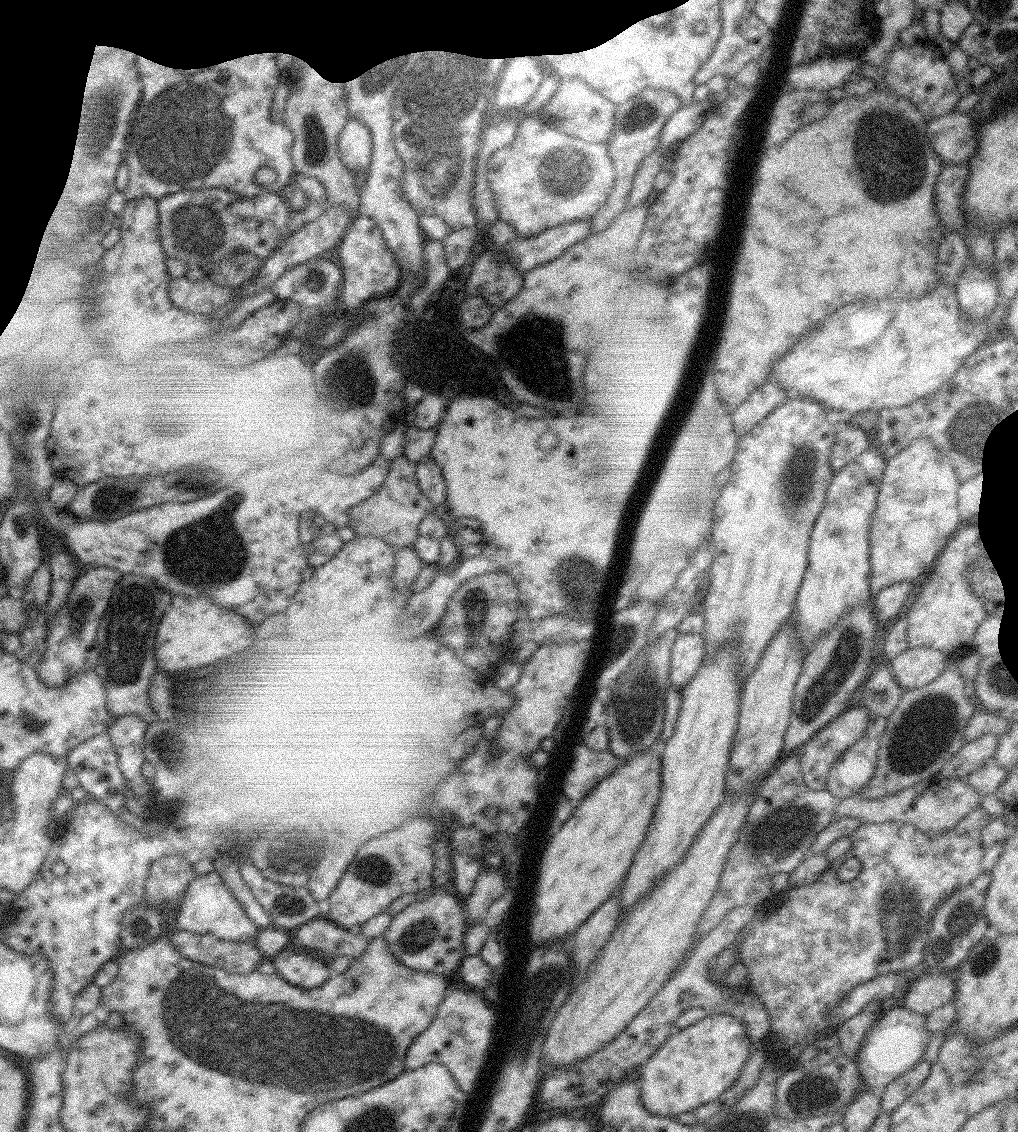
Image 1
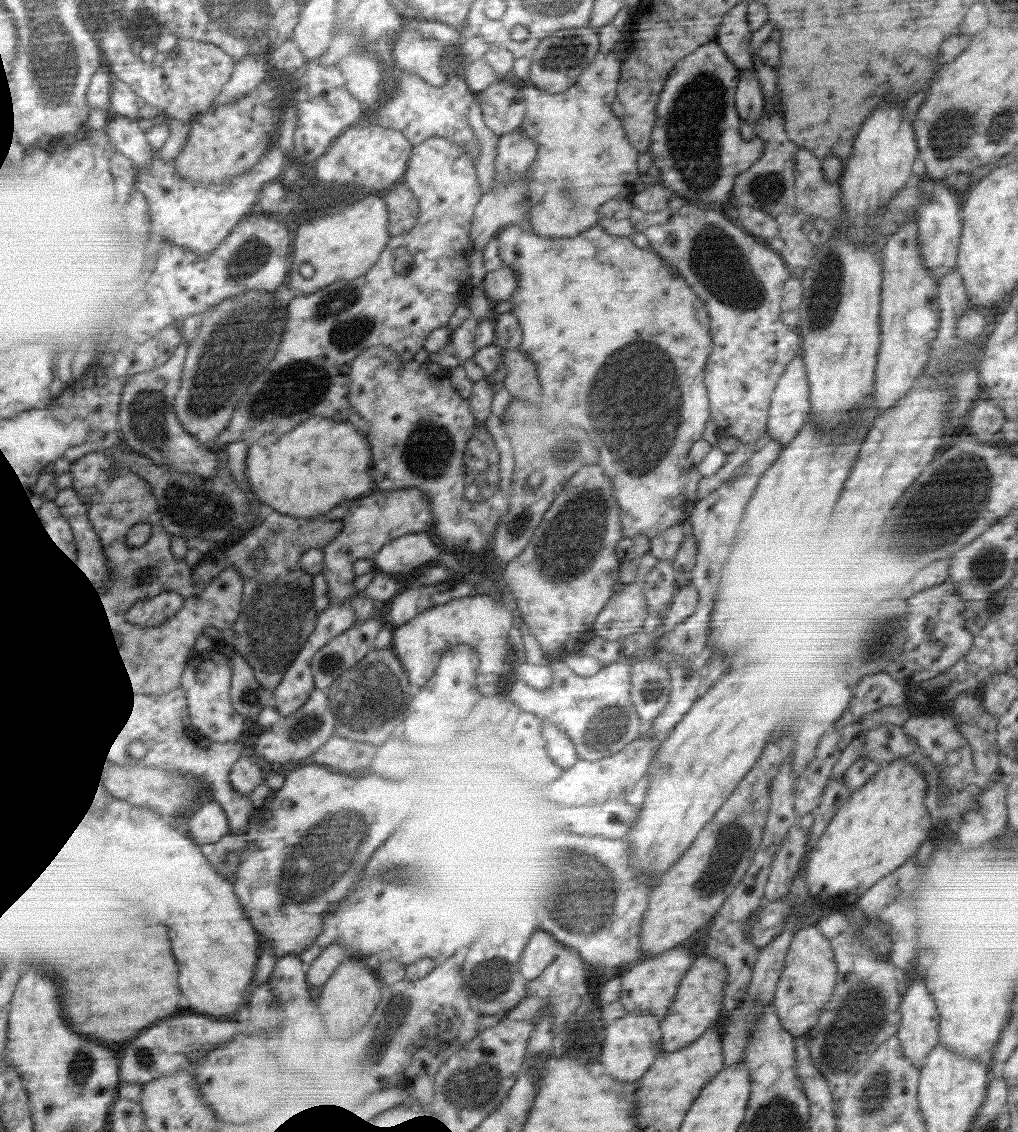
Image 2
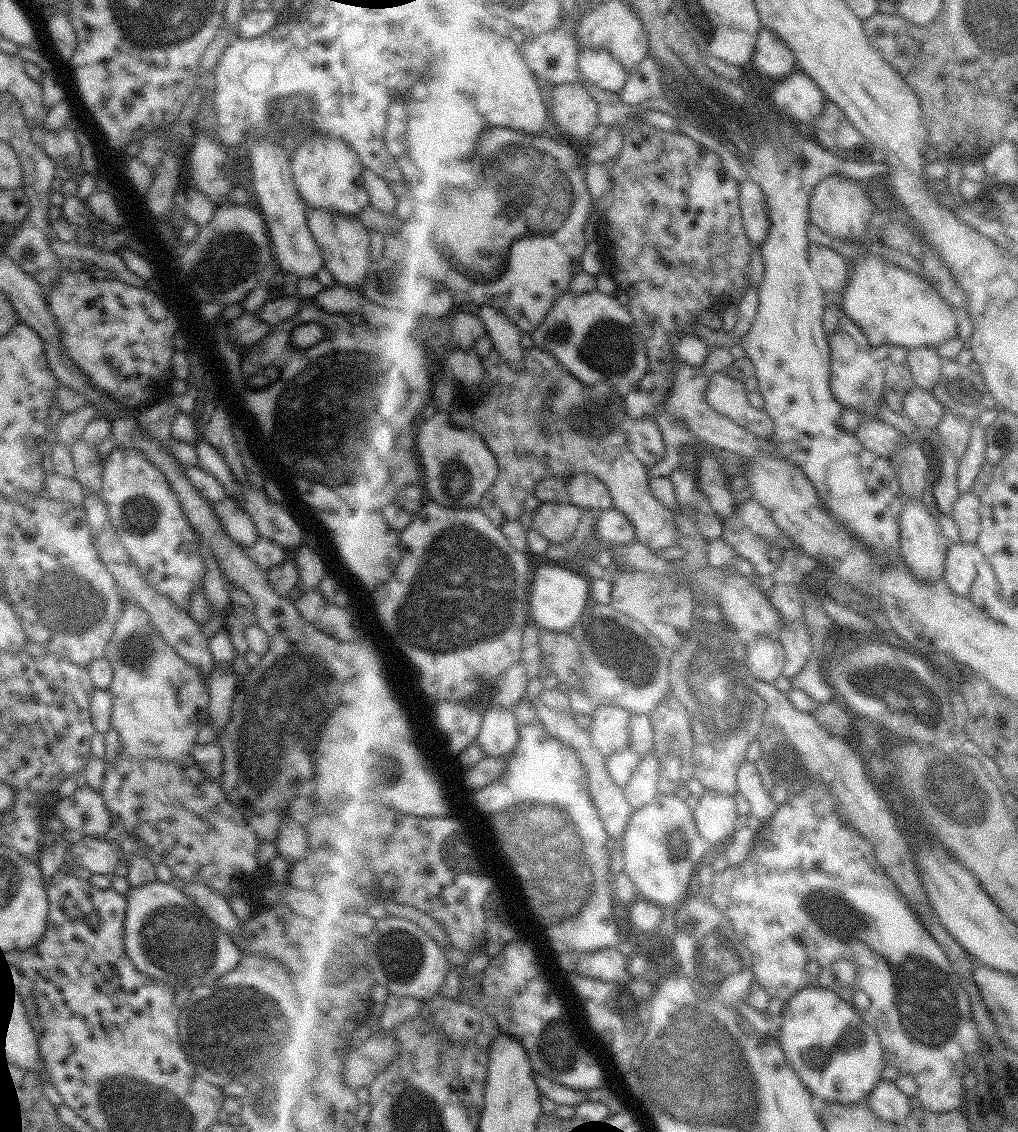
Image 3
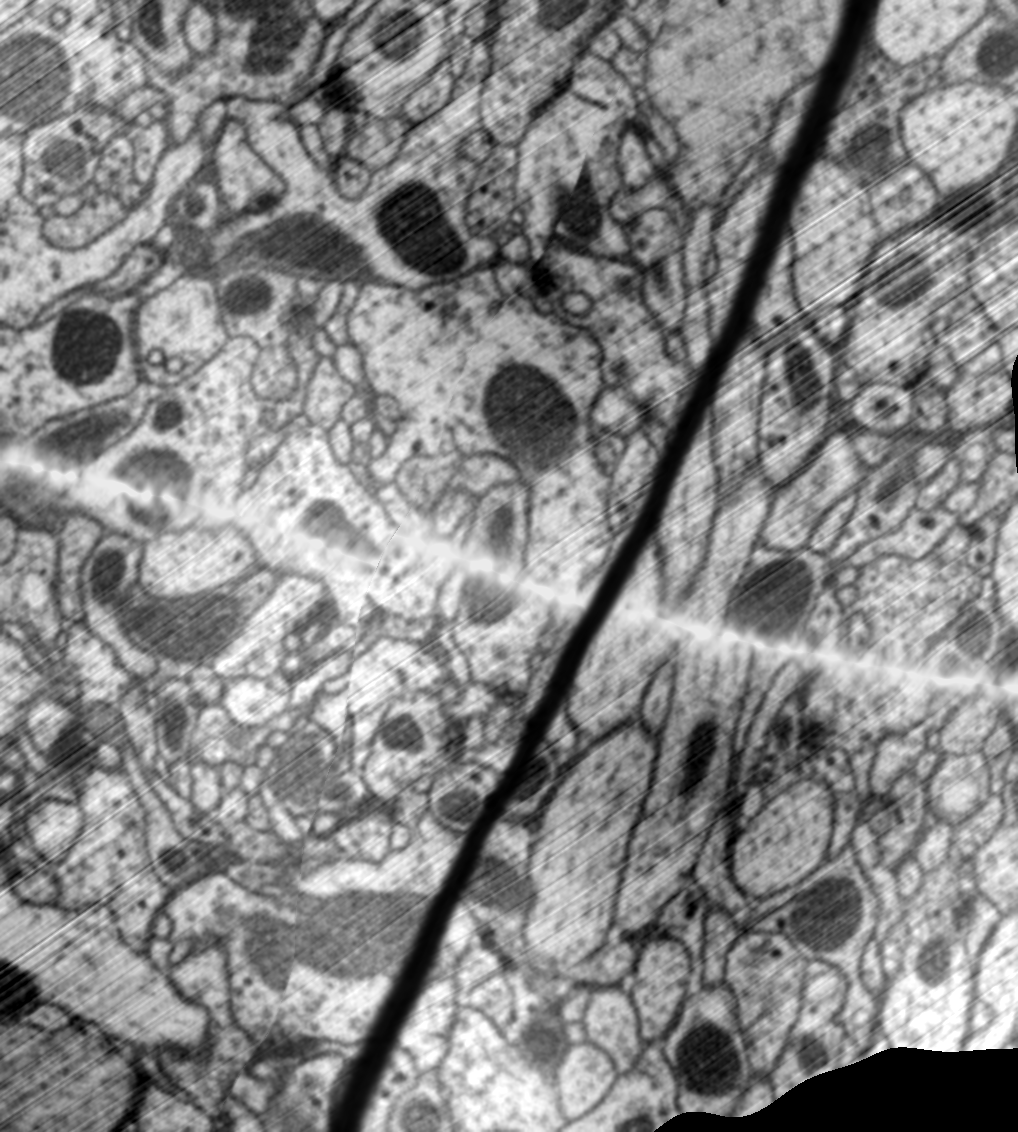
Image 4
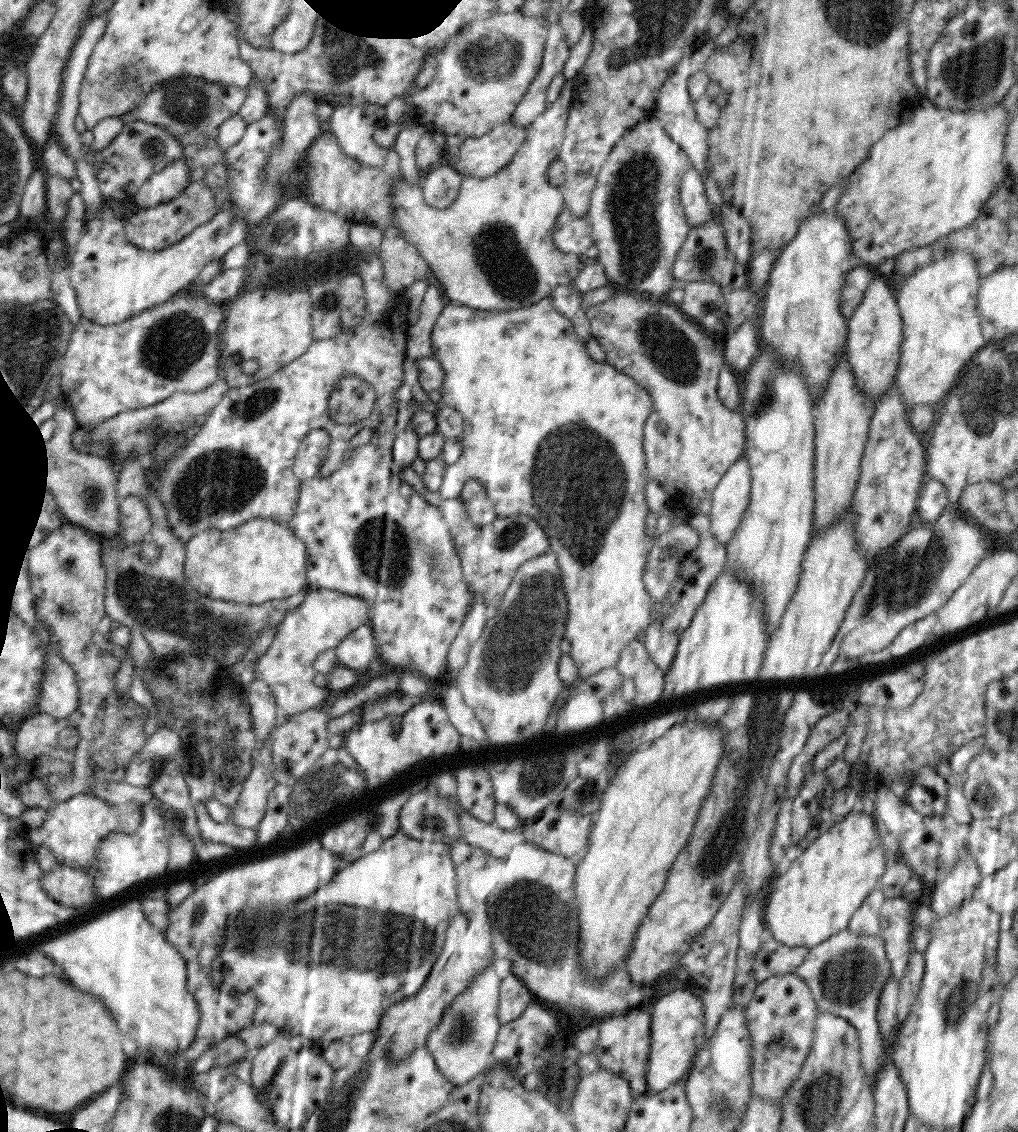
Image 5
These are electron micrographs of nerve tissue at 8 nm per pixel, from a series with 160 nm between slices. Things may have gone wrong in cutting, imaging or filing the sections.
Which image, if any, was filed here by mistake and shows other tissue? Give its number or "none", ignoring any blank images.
3

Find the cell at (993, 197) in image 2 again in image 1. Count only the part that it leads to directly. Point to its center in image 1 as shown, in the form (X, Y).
(916, 514)

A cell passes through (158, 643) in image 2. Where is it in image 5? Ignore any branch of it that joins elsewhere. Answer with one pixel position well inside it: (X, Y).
(67, 574)

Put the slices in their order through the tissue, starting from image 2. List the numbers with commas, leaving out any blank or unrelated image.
2, 5, 4, 1

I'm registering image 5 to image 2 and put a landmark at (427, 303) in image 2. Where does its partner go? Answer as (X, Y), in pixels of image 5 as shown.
(371, 387)

